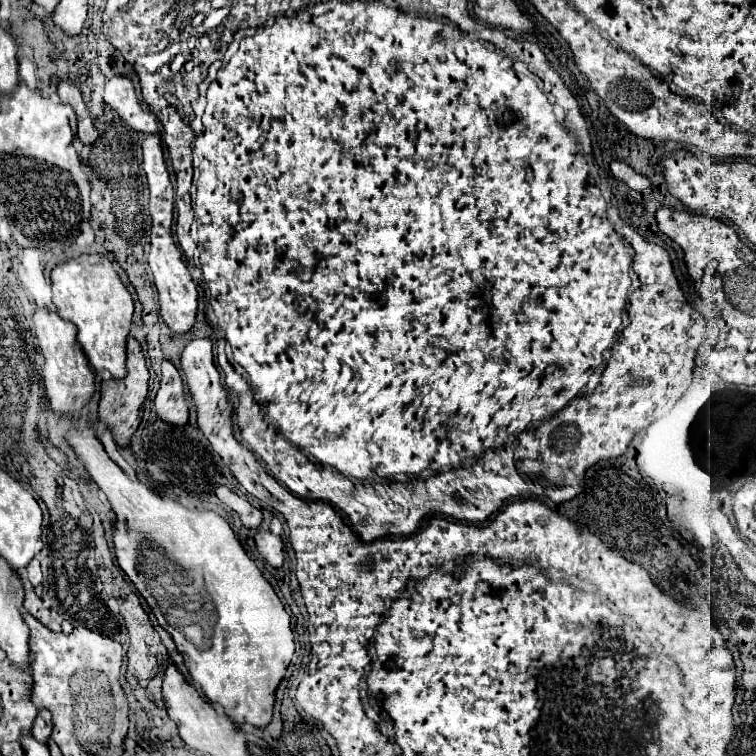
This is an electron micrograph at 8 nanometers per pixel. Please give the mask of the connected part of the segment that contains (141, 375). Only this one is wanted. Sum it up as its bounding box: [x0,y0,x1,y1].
[99,337,149,447]

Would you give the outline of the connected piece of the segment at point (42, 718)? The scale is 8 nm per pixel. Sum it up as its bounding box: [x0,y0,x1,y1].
[31,711,53,745]

